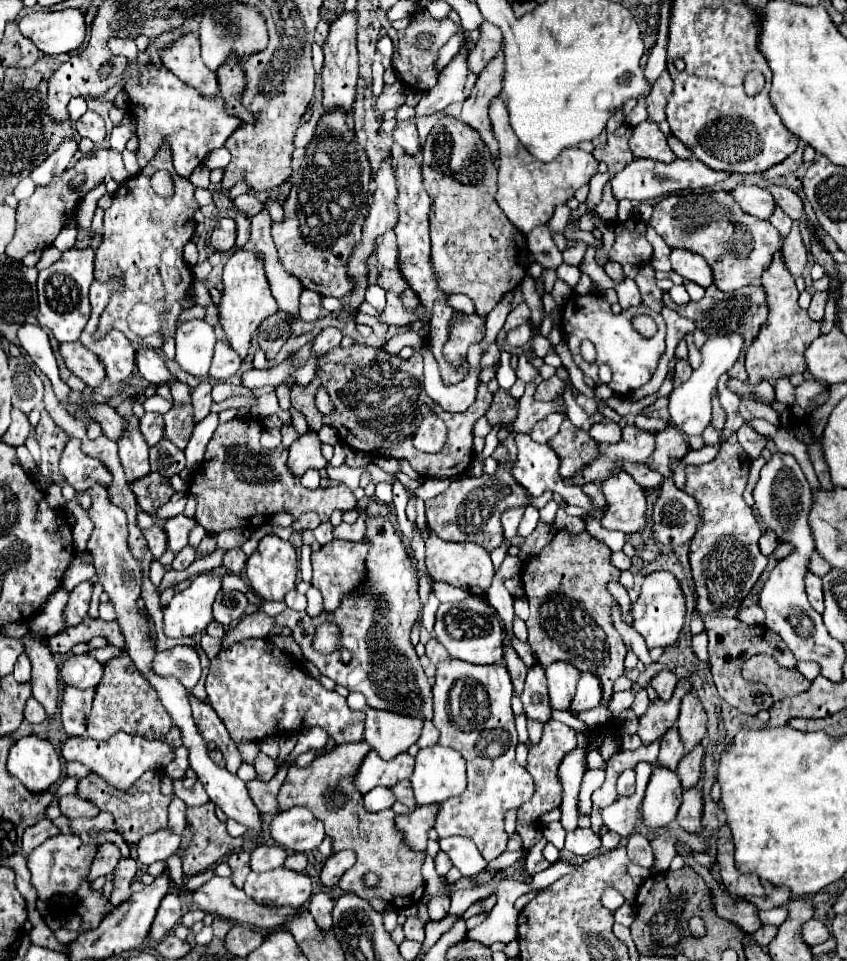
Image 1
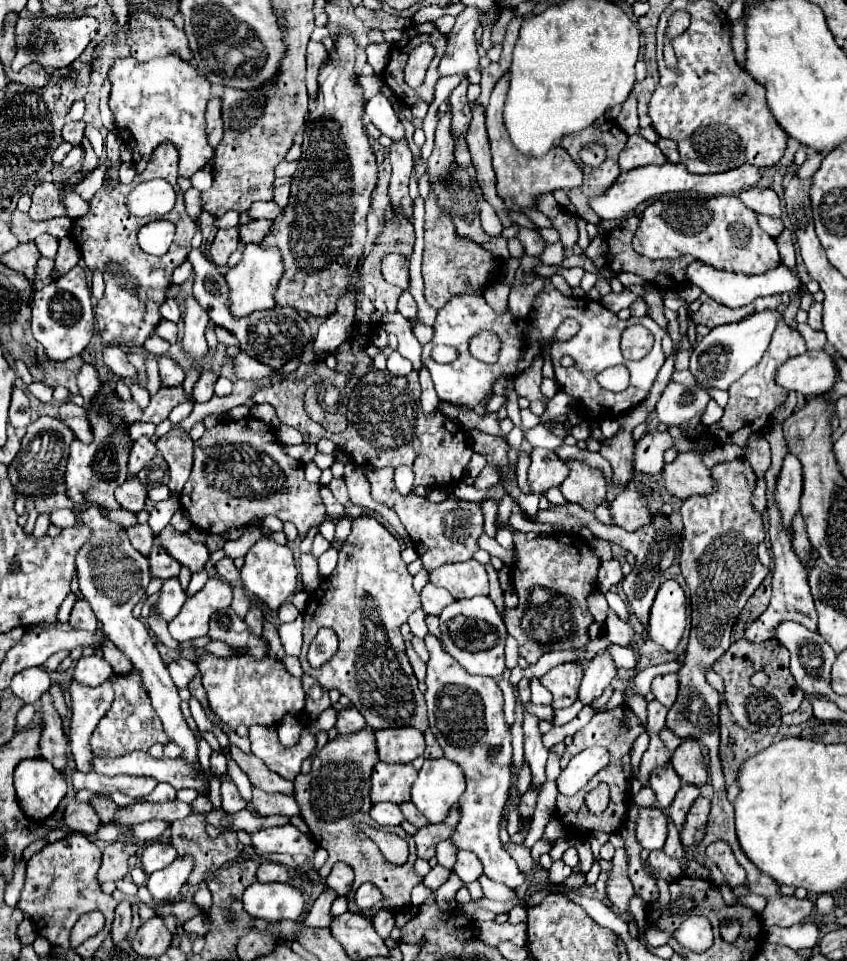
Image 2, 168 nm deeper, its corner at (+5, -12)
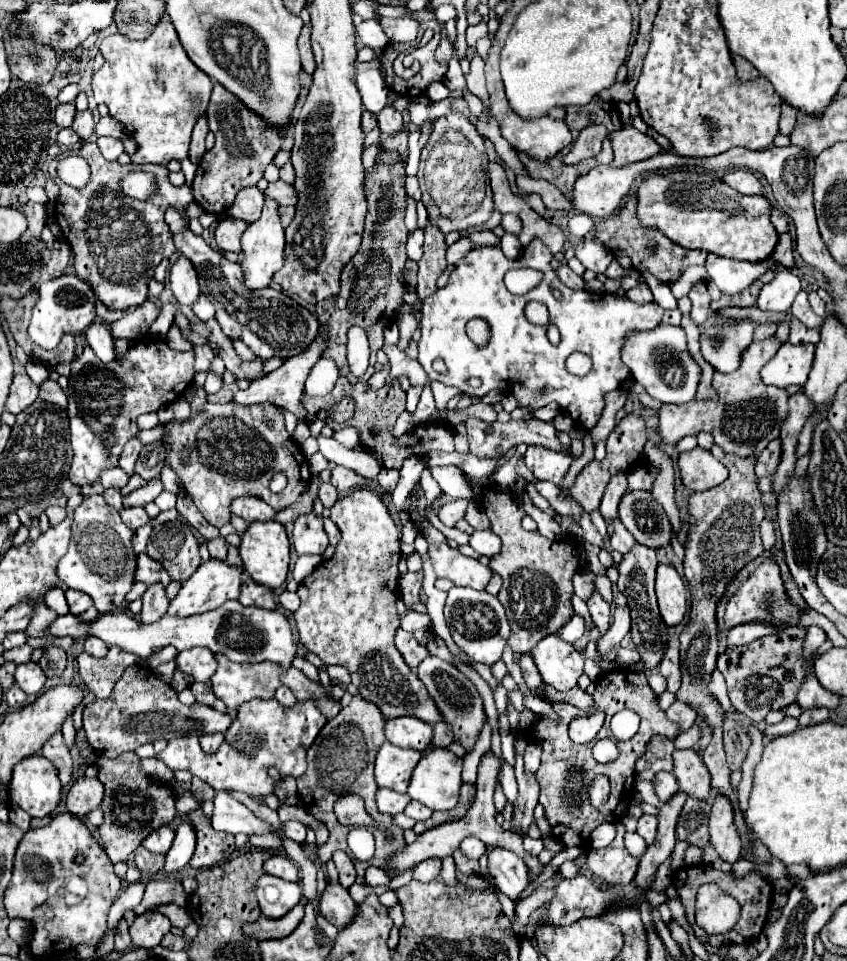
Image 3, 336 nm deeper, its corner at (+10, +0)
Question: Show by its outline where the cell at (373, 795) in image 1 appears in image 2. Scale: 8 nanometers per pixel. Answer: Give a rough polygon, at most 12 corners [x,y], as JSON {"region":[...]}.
{"region":[[373,804],[371,818],[379,826],[405,820],[397,804]]}

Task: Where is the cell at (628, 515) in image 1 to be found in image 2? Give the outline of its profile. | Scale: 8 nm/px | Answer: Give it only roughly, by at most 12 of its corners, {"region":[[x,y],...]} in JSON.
{"region":[[635,488],[609,502],[613,524],[627,532],[651,522]]}

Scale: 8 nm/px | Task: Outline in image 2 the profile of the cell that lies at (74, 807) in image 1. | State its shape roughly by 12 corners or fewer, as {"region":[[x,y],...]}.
{"region":[[89,802],[65,808],[63,820],[71,832],[95,834],[101,824]]}

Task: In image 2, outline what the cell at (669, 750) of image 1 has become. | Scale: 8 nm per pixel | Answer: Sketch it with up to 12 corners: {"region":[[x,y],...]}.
{"region":[[671,764],[651,772],[649,784],[663,810],[681,788]]}

